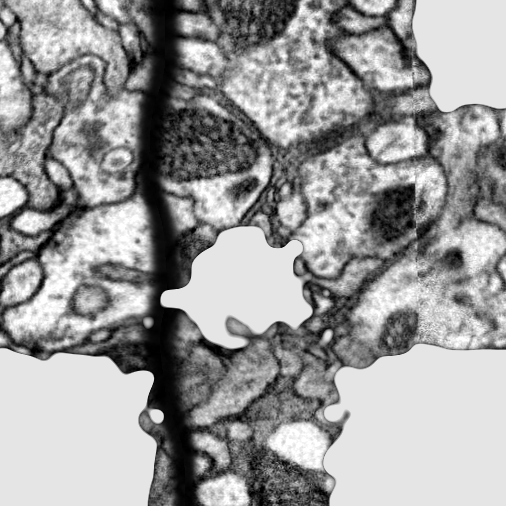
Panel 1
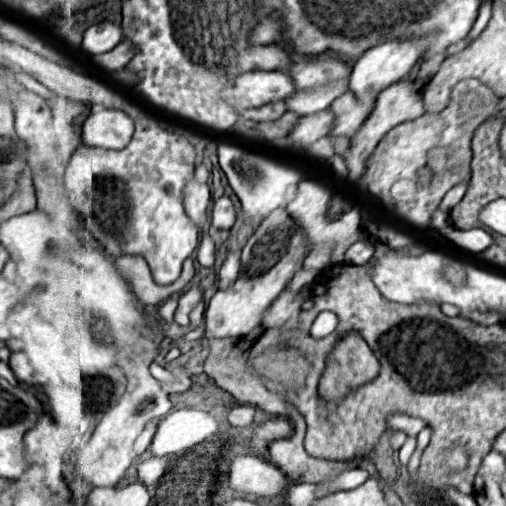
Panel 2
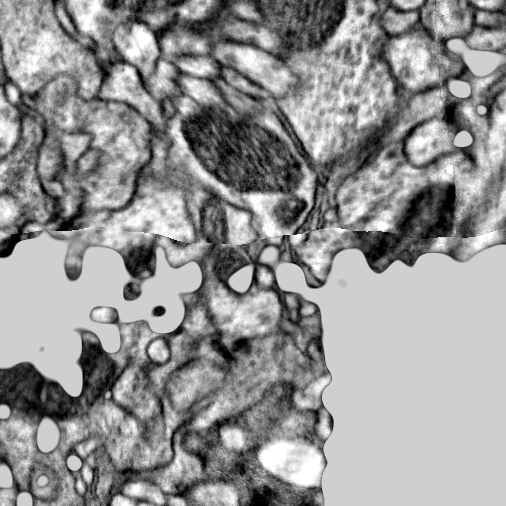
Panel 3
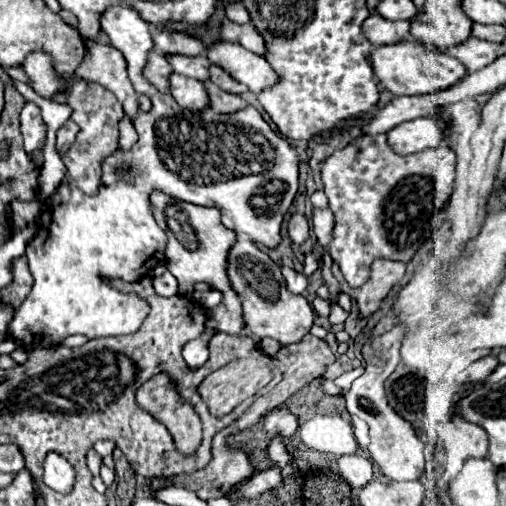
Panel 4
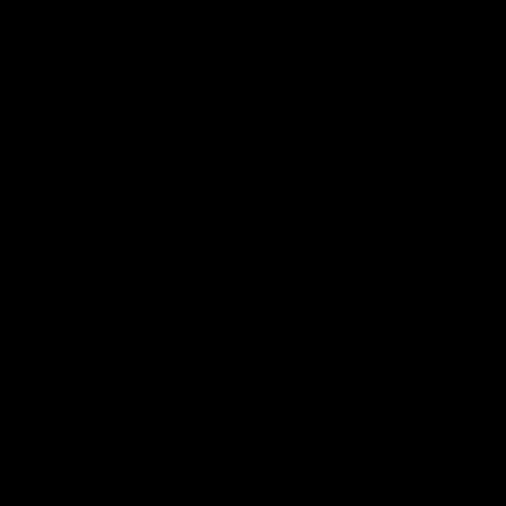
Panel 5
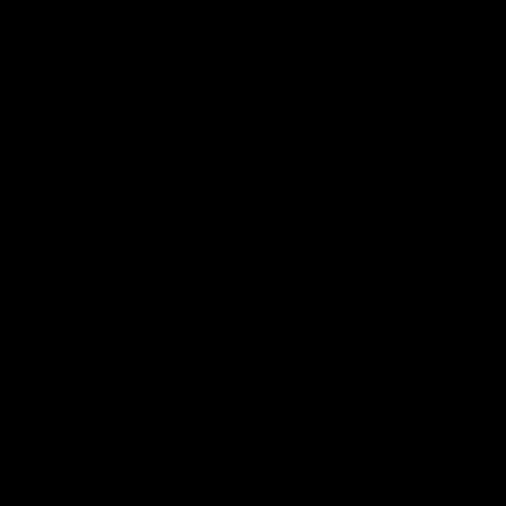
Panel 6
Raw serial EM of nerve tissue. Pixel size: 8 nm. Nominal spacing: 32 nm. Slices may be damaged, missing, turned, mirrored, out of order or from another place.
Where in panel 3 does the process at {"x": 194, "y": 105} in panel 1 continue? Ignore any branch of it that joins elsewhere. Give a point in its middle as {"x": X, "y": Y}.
{"x": 260, "y": 169}

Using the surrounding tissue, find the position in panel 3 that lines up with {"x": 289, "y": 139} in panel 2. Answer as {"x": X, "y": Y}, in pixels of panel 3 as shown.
{"x": 222, "y": 103}

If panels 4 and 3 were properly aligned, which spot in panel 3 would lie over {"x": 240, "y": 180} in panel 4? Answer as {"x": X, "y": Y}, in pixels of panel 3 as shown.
{"x": 268, "y": 191}

